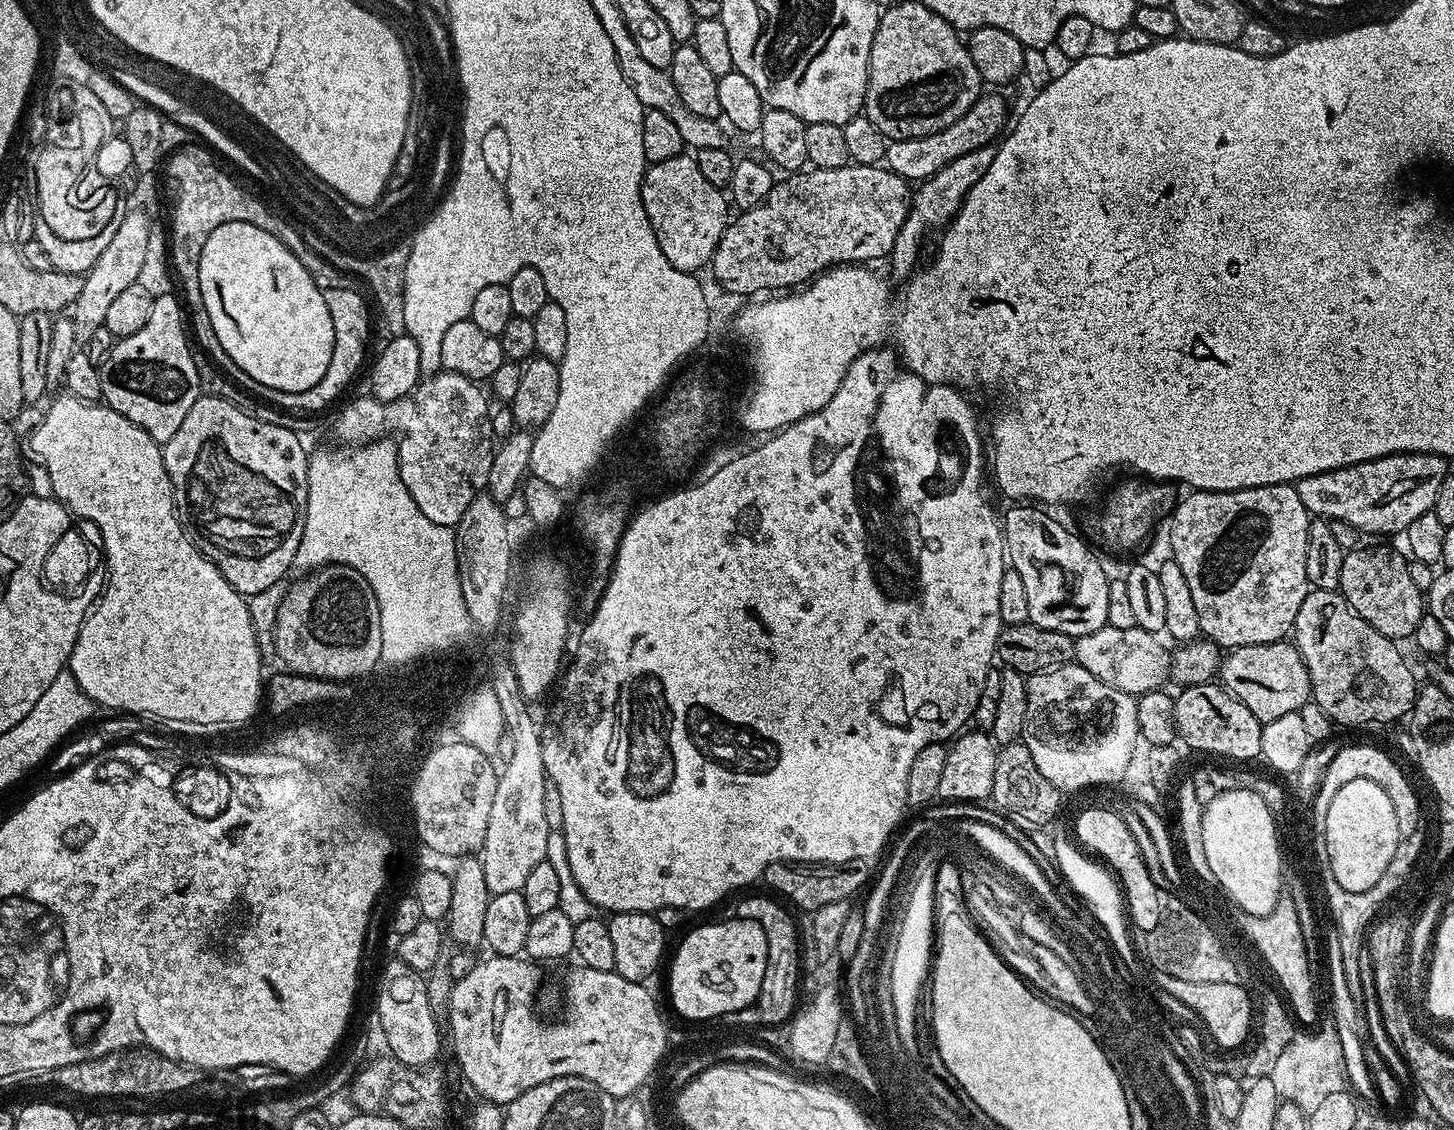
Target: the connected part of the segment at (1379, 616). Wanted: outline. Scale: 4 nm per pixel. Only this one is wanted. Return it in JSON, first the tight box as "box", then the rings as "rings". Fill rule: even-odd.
{"box":[1338,546,1426,642],"rings":[[[1372,546],[1345,551],[1338,589],[1348,607],[1353,608],[1363,620],[1370,622],[1378,634],[1393,642],[1404,640],[1407,636],[1408,639],[1415,637],[1418,622],[1426,615],[1425,593],[1414,586],[1408,569],[1409,557],[1403,551],[1400,552]]]}

